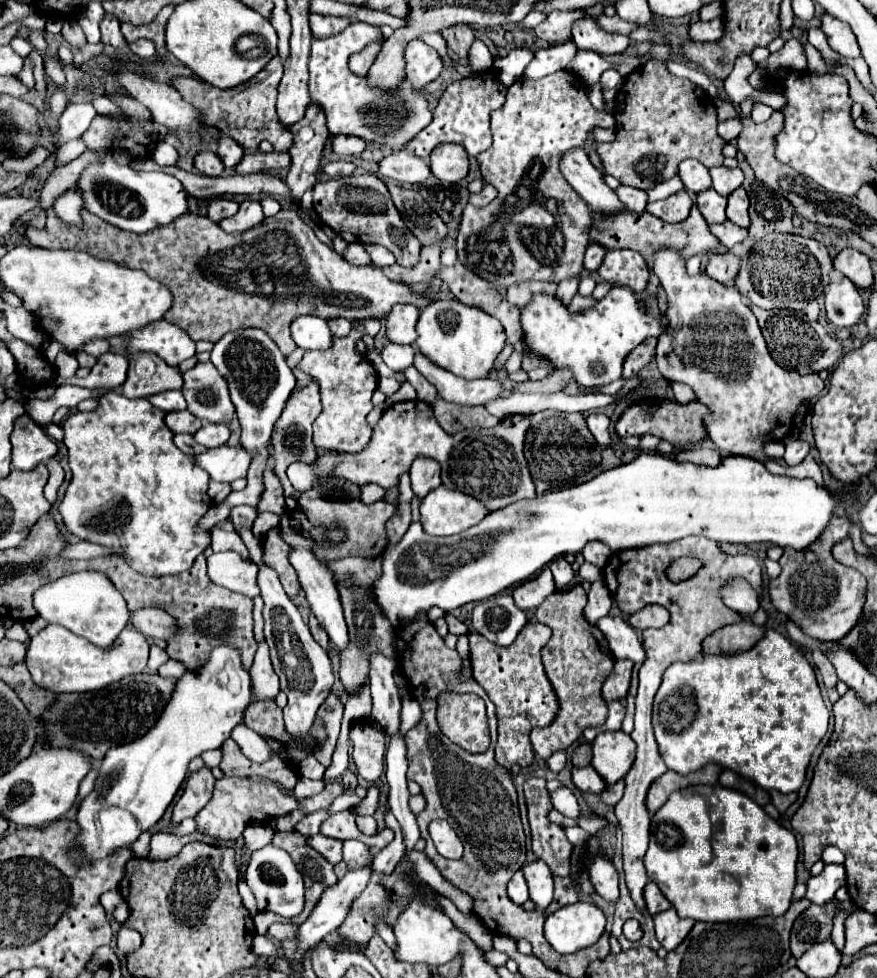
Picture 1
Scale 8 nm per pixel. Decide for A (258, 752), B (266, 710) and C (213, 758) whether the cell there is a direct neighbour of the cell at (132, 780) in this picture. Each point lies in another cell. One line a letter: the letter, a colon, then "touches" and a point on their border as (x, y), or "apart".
A: touches (234, 727)
B: touches (244, 713)
C: touches (210, 749)

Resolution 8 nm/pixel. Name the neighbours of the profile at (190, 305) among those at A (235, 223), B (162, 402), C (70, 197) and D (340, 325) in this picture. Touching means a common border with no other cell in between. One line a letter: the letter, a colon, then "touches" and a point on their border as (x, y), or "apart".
A: touches (240, 231)
B: apart
C: touches (65, 222)
D: touches (339, 317)

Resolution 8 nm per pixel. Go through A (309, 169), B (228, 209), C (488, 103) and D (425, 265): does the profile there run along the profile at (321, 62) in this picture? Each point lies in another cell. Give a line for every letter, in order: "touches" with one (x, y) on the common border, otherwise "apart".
A: touches (324, 112)
B: apart
C: touches (420, 130)
D: apart

